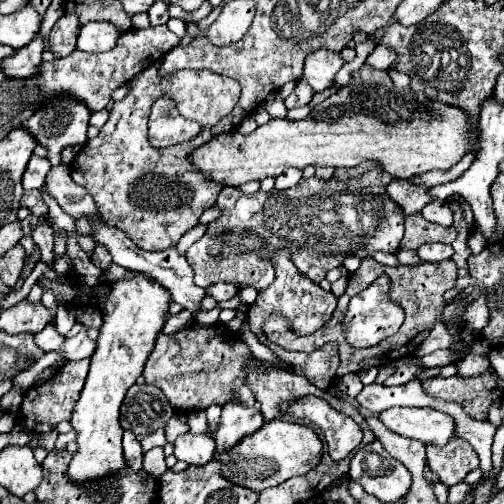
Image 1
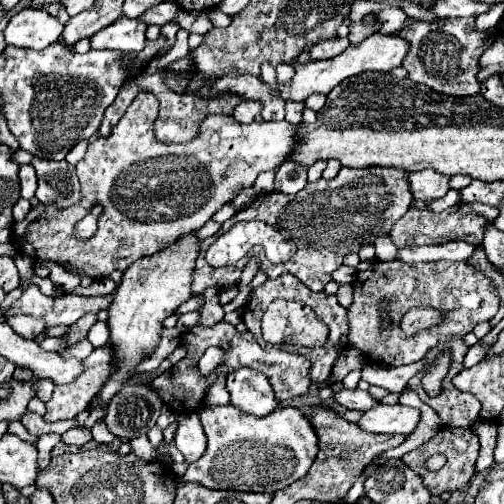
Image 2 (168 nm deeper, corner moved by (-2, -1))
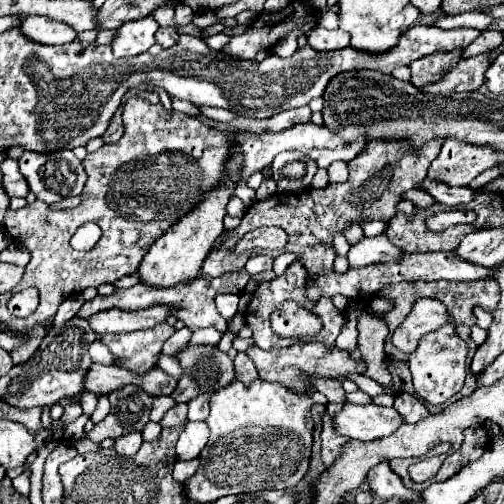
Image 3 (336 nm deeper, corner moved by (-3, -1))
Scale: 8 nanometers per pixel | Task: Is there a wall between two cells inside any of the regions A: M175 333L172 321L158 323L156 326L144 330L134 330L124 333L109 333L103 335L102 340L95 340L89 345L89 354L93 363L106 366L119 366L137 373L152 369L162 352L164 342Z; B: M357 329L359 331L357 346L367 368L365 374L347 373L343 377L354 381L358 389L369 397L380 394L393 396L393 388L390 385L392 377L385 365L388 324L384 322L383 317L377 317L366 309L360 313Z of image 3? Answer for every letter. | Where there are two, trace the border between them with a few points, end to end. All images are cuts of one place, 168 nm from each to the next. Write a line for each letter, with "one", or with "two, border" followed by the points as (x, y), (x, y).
A: two, border (100, 342), (116, 356), (115, 365)
B: two, border (364, 374), (373, 378), (384, 388), (389, 384)

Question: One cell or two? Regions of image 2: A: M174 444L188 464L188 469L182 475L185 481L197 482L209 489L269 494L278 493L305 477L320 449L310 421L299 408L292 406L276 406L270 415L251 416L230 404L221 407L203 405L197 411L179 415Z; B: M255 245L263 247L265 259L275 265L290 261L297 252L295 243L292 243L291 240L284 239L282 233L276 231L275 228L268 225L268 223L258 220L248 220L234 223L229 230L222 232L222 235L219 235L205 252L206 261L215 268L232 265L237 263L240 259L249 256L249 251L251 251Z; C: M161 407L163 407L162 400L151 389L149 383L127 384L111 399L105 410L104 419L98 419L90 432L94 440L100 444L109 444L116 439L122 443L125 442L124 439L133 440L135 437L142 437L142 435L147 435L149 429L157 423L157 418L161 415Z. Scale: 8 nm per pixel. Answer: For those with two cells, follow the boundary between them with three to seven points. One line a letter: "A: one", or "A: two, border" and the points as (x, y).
A: two, border (197, 411), (198, 420), (204, 431), (206, 445), (202, 455), (188, 464)
B: one
C: two, border (104, 419), (103, 422), (106, 428), (123, 439)

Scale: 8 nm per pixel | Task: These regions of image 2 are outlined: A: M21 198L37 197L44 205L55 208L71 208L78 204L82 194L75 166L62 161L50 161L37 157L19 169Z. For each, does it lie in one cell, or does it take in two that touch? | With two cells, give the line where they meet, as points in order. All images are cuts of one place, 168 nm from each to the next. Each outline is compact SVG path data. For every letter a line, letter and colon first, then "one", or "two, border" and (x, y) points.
A: two, border (30, 163), (36, 173), (37, 186), (34, 192), (35, 195)

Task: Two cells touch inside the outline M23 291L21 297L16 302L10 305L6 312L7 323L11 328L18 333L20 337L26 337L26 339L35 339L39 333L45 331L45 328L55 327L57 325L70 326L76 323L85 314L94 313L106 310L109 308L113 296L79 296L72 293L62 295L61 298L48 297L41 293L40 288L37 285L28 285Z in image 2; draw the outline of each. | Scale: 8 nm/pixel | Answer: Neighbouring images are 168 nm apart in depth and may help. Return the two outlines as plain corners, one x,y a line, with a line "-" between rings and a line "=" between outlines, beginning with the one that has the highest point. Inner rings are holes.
28,285
21,297
10,305
6,317
27,315
44,321
44,328
57,325
70,326
85,314
106,310
109,308
113,296
79,296
72,293
62,295
61,298
48,297
41,293
37,285
=
14,315
7,318
7,323
20,337
26,337
26,339
35,339
39,333
45,331
43,320
27,315

